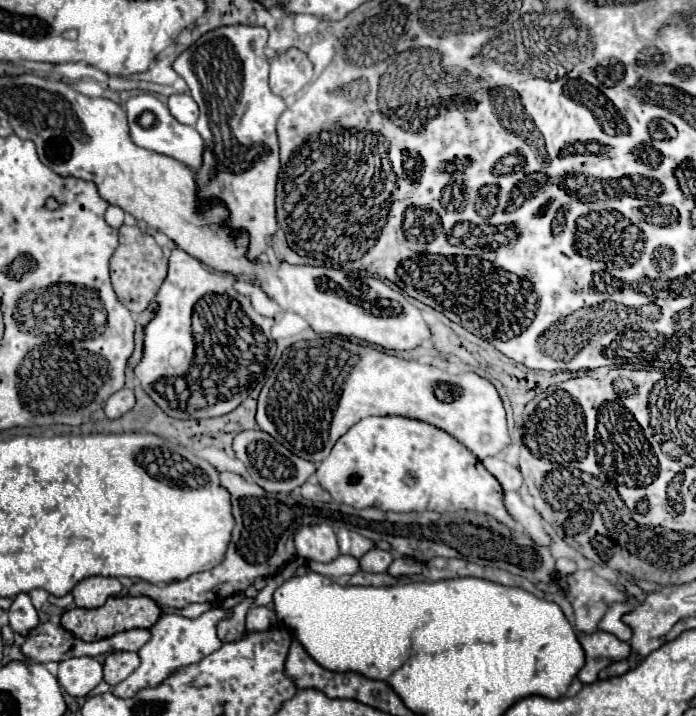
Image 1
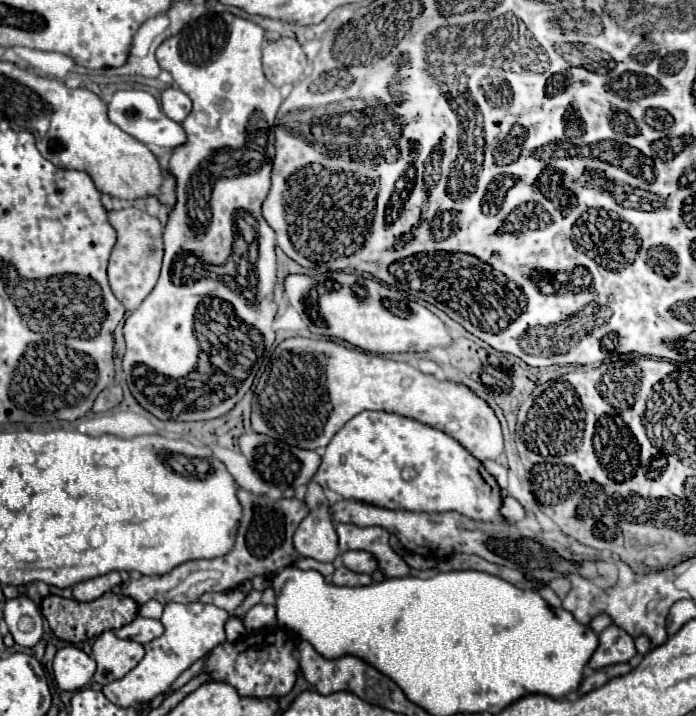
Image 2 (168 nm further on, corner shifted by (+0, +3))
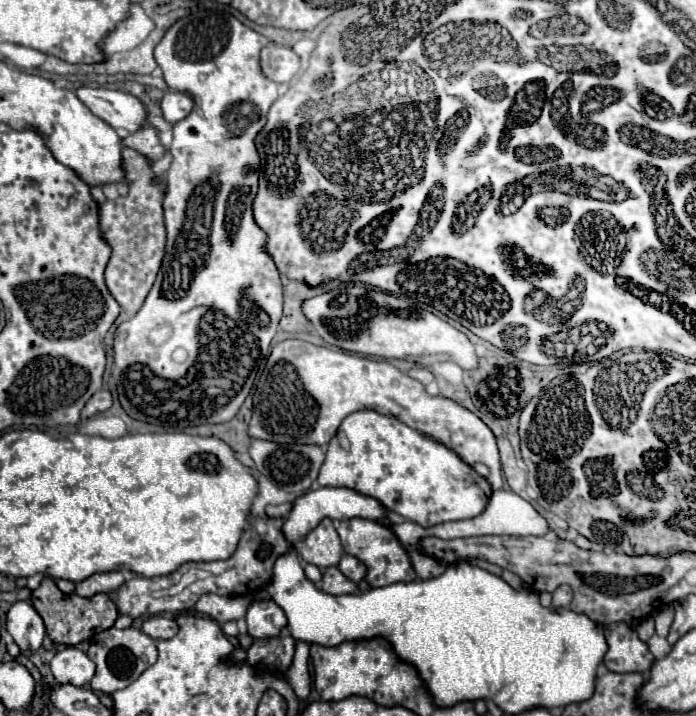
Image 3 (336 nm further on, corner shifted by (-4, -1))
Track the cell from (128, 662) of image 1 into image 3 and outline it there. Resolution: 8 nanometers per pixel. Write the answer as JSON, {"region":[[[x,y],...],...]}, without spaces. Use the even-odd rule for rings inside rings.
{"region":[[[109,627],[109,629],[93,635],[93,639],[89,643],[89,649],[87,649],[87,655],[97,665],[97,671],[95,671],[95,675],[89,683],[91,689],[111,695],[113,691],[125,689],[147,667],[151,667],[157,661],[157,645],[155,645],[155,639],[145,635],[137,627],[127,627],[127,629]]]}

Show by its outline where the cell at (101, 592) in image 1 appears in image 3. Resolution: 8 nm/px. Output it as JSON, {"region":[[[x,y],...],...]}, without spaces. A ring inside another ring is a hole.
{"region":[[[107,571],[107,573],[93,573],[85,581],[75,583],[75,593],[81,597],[93,597],[95,593],[113,593],[123,585],[125,577],[121,571]]]}

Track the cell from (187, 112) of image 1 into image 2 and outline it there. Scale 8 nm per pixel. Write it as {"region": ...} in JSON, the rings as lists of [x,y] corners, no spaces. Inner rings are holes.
{"region":[[[169,87],[161,95],[161,109],[163,109],[163,113],[169,119],[177,121],[177,123],[185,121],[185,117],[191,113],[191,107],[193,107],[193,103],[189,101],[189,97],[181,89],[177,89],[177,87]]]}

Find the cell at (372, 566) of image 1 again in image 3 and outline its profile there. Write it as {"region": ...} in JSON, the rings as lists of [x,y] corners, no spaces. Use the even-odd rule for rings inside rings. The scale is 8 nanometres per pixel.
{"region":[[[343,555],[337,567],[339,567],[339,571],[341,571],[349,581],[353,581],[353,583],[359,583],[359,581],[365,577],[365,565],[363,565],[359,559],[351,557],[351,555]]]}

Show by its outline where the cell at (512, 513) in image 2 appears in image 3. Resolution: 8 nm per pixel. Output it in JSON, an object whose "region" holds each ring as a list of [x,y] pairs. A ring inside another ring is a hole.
{"region":[[[495,491],[487,503],[487,509],[473,517],[473,519],[465,519],[465,521],[453,521],[453,523],[441,523],[435,525],[431,529],[427,529],[429,535],[441,537],[441,539],[455,539],[455,537],[473,537],[473,535],[537,535],[543,537],[549,533],[549,525],[547,521],[535,511],[535,507],[525,501],[523,497],[519,497],[513,491]]]}

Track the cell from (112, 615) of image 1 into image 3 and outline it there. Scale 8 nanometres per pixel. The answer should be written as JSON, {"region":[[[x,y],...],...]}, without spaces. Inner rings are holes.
{"region":[[[45,577],[41,585],[35,591],[31,591],[31,603],[45,621],[47,637],[53,643],[63,643],[63,645],[77,645],[85,639],[91,639],[95,633],[113,627],[119,615],[115,603],[107,595],[95,595],[95,597],[79,597],[75,593],[65,595],[51,577]]]}

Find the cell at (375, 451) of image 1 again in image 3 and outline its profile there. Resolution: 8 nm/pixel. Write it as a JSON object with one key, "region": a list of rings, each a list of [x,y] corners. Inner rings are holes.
{"region":[[[369,409],[347,415],[339,425],[327,447],[325,463],[319,471],[319,485],[349,487],[375,497],[389,511],[421,527],[477,517],[491,497],[489,483],[451,449],[413,431],[395,417]]]}

